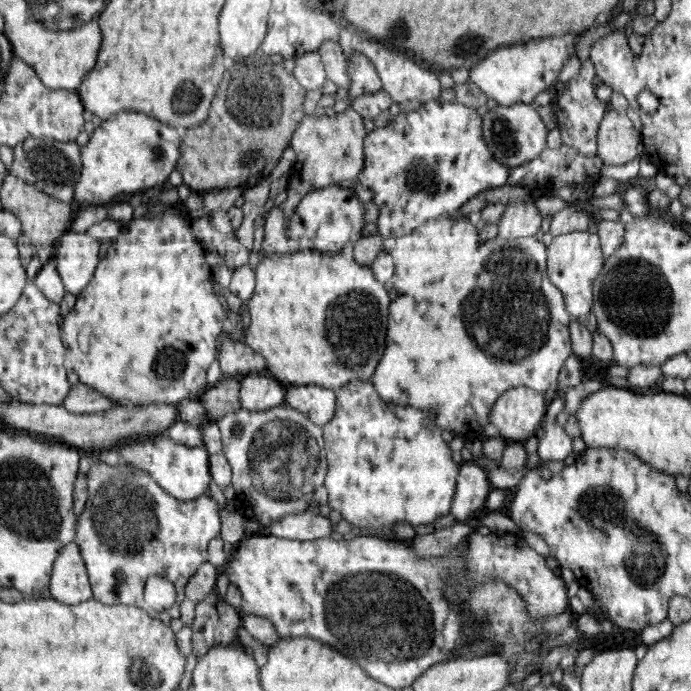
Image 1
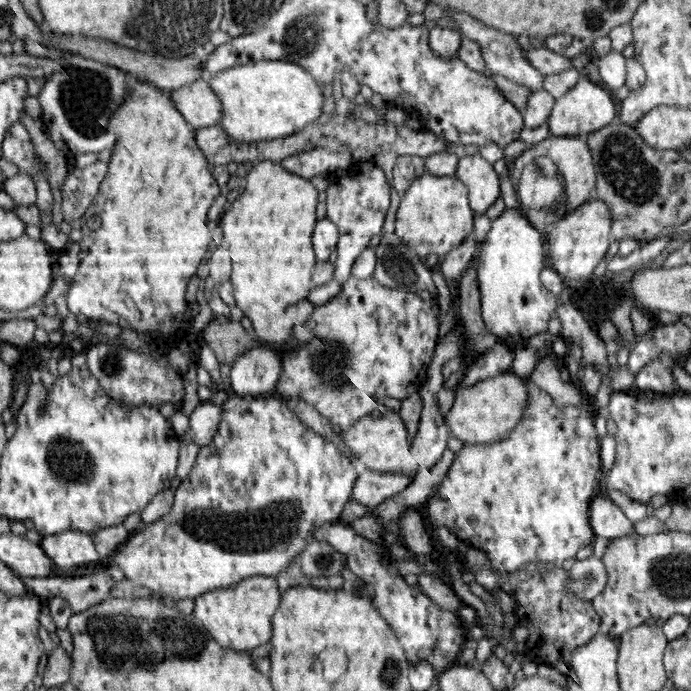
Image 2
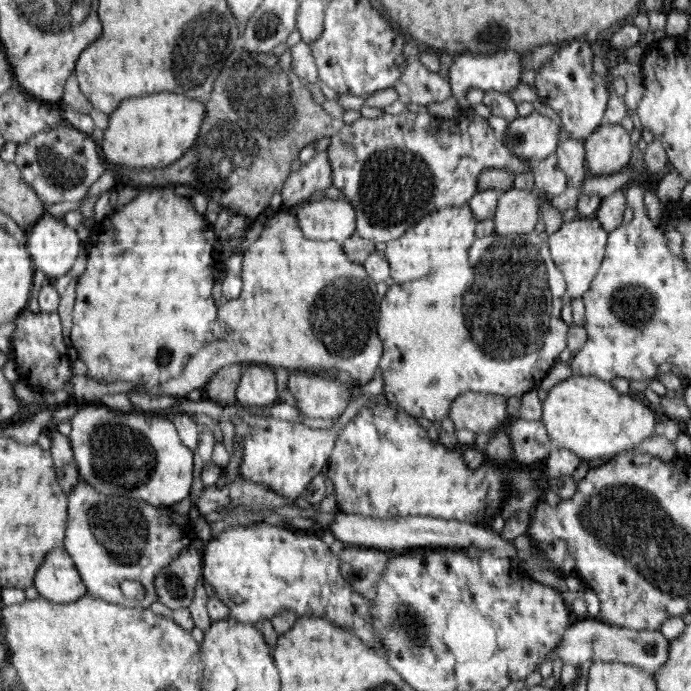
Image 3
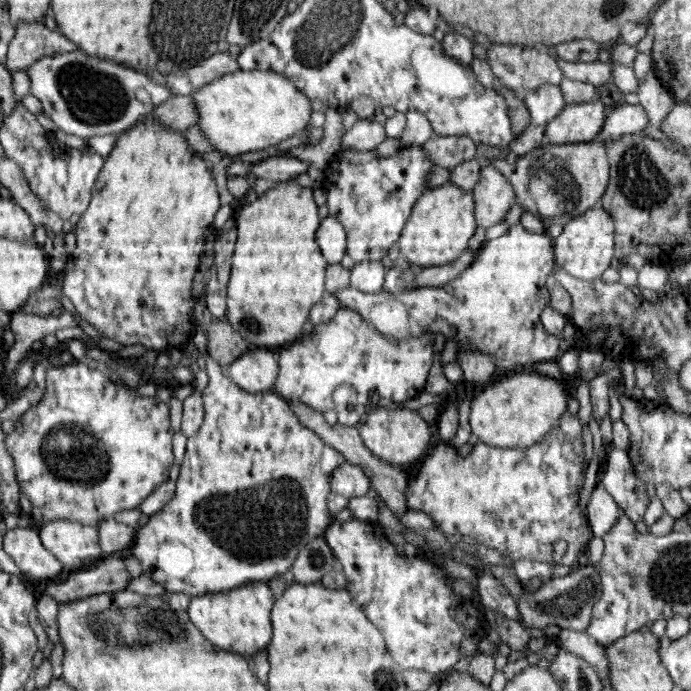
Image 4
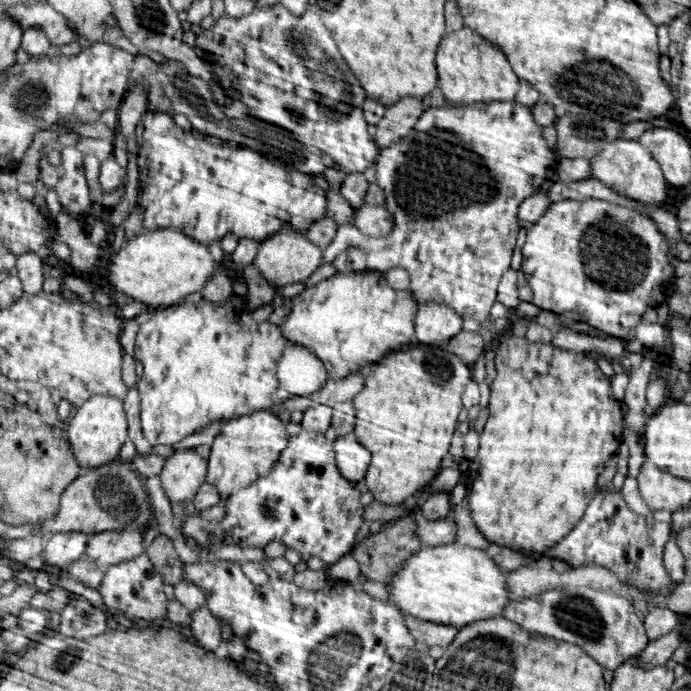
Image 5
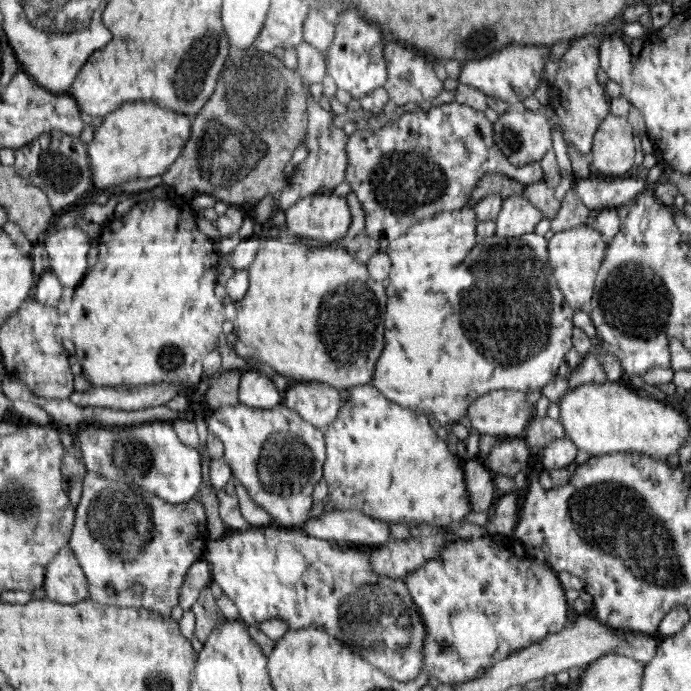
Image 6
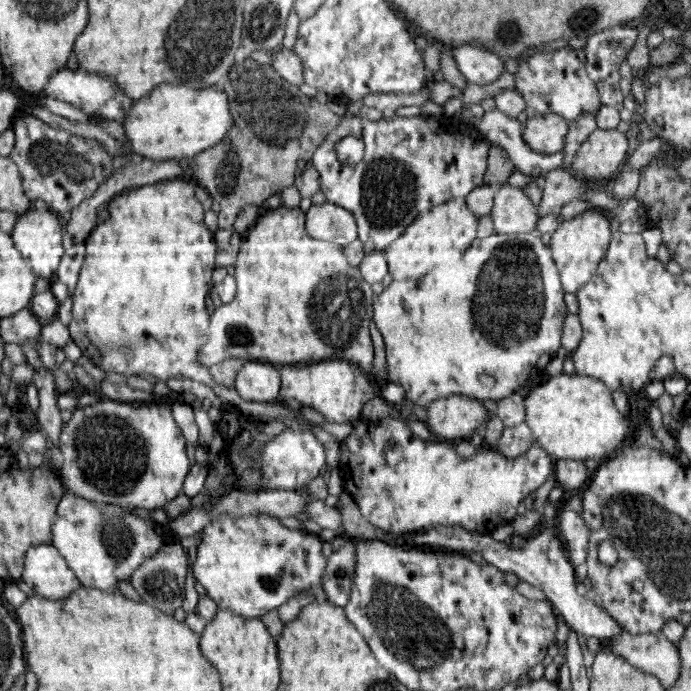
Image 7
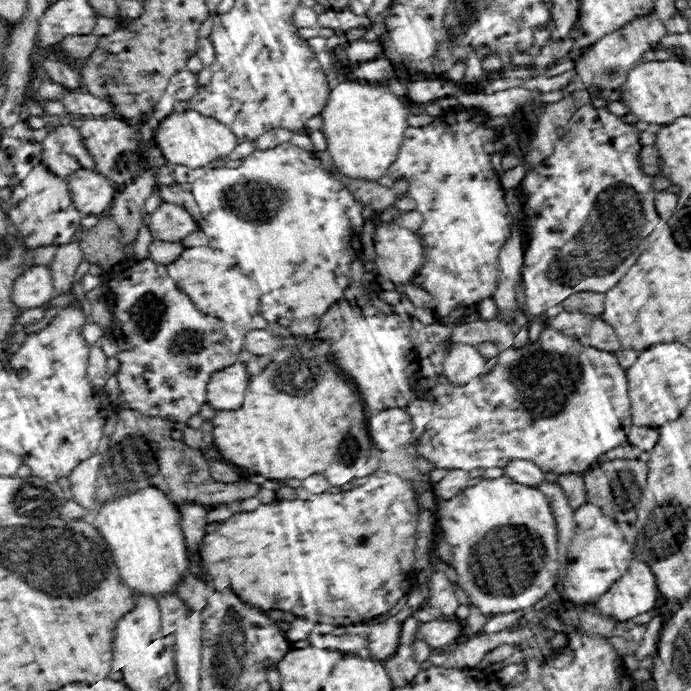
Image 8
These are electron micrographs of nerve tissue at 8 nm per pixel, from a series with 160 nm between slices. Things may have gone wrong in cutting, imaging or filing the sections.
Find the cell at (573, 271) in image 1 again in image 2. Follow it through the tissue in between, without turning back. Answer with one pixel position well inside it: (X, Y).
(578, 244)

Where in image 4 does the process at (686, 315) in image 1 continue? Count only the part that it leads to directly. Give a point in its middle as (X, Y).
(640, 331)

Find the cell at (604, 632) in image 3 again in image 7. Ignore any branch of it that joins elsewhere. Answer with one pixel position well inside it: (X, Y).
(652, 653)

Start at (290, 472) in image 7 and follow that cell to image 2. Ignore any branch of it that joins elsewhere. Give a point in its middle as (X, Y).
(371, 489)

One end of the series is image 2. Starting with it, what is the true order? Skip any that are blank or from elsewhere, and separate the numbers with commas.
2, 4, 5, 8, 7, 3, 6, 1

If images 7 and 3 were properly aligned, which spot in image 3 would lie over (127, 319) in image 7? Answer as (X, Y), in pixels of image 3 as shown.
(127, 319)

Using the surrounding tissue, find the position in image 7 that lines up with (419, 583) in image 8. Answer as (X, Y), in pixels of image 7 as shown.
(94, 362)

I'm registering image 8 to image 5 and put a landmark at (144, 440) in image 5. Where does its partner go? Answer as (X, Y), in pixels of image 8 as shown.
(194, 182)

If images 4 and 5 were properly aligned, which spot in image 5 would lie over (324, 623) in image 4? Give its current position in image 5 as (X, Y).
(386, 70)

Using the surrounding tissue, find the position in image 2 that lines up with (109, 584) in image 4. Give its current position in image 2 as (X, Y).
(114, 590)

